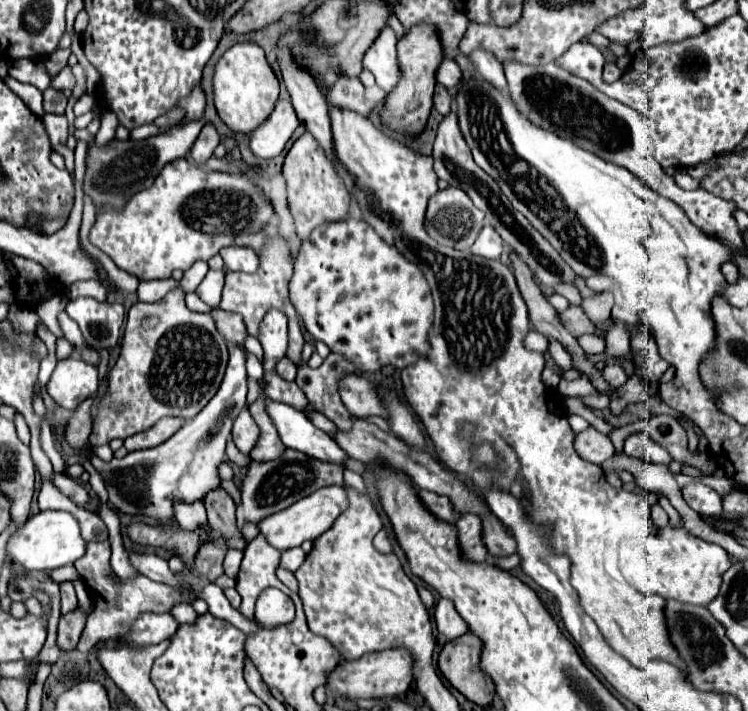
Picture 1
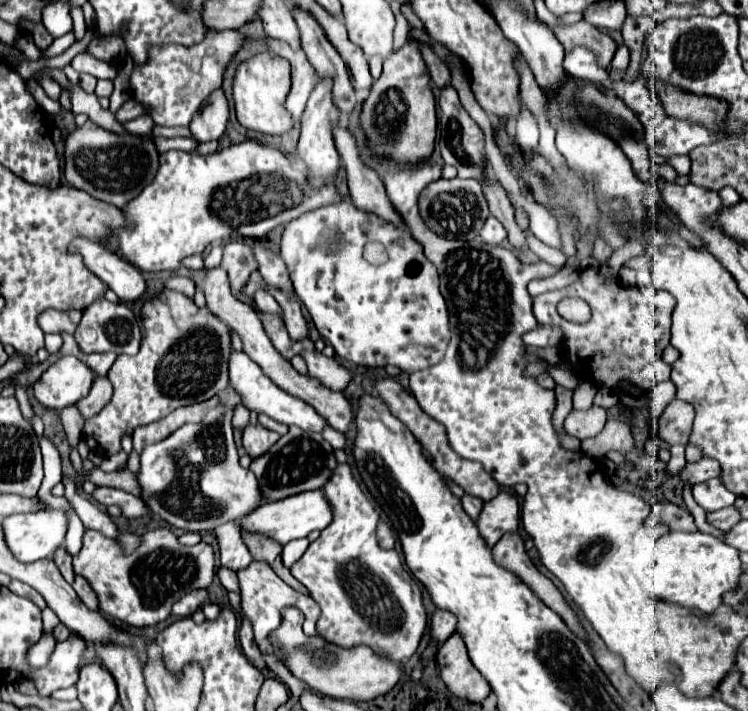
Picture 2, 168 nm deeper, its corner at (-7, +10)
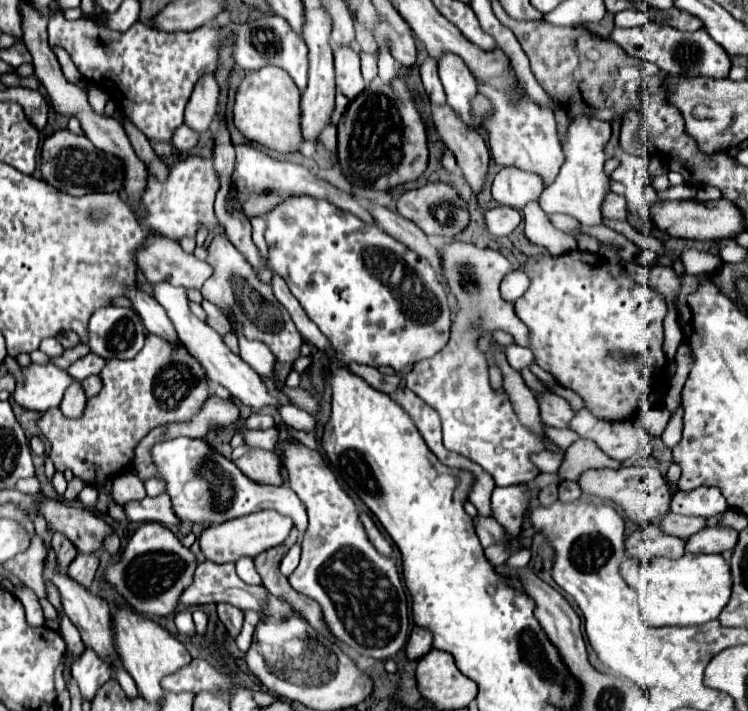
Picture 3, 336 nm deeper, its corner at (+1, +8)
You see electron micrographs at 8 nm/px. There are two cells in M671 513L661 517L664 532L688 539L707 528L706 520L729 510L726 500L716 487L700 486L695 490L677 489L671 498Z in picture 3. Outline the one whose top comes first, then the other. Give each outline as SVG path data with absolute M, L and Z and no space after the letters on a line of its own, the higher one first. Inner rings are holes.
M700 486L695 490L677 489L671 498L671 513L711 518L729 510L726 500L716 487Z
M669 513L661 517L659 524L664 532L688 539L690 535L707 528L705 516L684 516L682 514Z

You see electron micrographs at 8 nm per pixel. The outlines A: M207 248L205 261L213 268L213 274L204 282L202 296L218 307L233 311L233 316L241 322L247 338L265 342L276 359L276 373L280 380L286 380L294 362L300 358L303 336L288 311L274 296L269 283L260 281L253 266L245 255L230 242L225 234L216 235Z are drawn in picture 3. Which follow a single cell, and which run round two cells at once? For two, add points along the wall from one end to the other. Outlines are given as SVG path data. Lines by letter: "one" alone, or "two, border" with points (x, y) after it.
A: one

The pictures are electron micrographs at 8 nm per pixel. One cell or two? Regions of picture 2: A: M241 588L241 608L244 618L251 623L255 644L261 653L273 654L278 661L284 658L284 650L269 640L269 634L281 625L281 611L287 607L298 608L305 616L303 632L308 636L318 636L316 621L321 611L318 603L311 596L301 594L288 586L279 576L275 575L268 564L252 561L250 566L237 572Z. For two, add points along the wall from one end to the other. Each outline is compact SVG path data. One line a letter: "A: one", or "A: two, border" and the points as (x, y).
A: one

